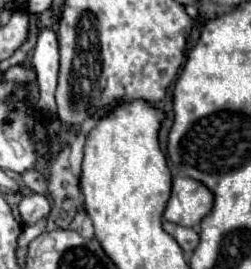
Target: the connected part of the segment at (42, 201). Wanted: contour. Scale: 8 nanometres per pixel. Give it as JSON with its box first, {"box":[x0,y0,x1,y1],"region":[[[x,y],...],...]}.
{"box":[20,194,52,224],"region":[[[30,194],[30,196],[24,196],[20,202],[20,214],[24,224],[34,224],[46,218],[50,208],[52,208],[52,200],[44,194]]]}

